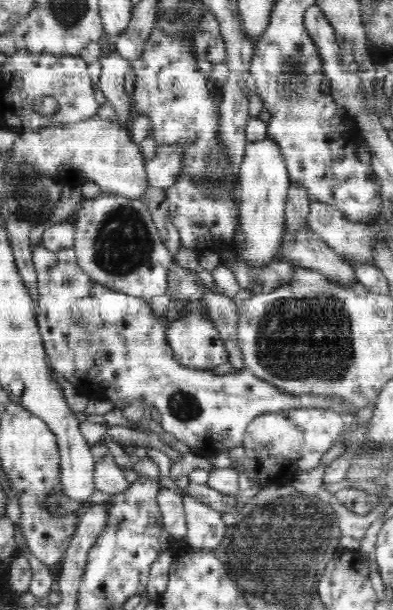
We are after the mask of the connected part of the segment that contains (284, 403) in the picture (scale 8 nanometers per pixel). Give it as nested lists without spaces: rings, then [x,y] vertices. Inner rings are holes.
[[[41,241],[32,251],[39,293],[35,302],[36,321],[46,354],[51,359],[50,366],[90,402],[105,399],[113,403],[123,401],[129,406],[135,399],[141,399],[143,405],[157,408],[165,432],[173,434],[177,440],[189,446],[193,453],[208,459],[219,452],[241,446],[247,426],[263,413],[287,412],[291,408],[320,408],[339,412],[347,420],[353,416],[353,407],[343,399],[291,395],[253,375],[248,369],[217,375],[213,371],[184,367],[175,360],[166,341],[166,330],[170,322],[166,317],[154,316],[155,311],[150,307],[149,299],[129,296],[126,292],[95,282],[79,267],[73,247],[51,252]]]

